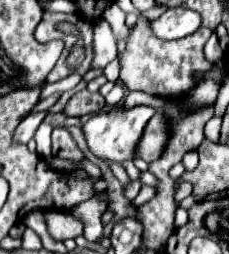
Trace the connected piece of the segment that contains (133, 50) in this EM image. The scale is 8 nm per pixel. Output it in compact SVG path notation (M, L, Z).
M138 20L132 28L132 36L126 42L126 52L120 58L120 80L130 90L144 90L150 94L162 94L162 96L180 96L188 92L194 82L190 82L190 74L194 70L210 70L210 62L204 58L202 48L206 44L206 28L198 28L194 34L182 38L182 40L158 40L154 34L150 34L150 28L144 20Z

